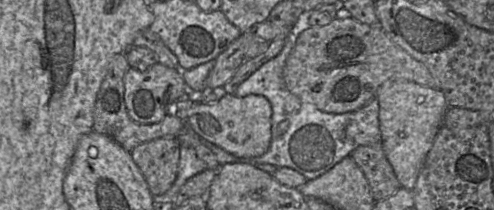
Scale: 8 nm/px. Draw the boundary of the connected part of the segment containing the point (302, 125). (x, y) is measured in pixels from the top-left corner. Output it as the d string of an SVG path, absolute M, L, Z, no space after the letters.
M293 27L285 39L285 45L281 52L241 82L234 93L238 97L249 94L262 95L271 103L271 142L269 149L261 156L239 159L202 139L204 145L216 155L220 165L234 162L266 163L275 167L292 168L301 173L307 180L312 180L330 170L343 158L350 156L358 146L381 144L377 97L355 111L335 114L319 110L315 105L301 100L287 89L283 79L283 70L287 57L295 45L296 35L297 27Z

